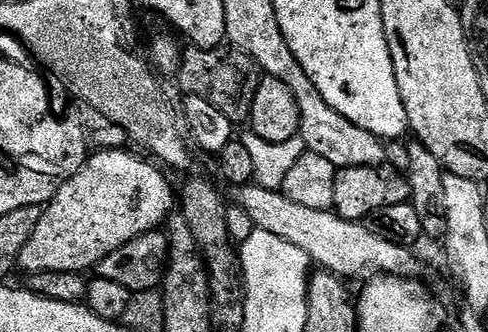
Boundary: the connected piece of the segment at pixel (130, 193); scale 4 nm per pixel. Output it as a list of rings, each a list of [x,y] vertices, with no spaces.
[[[104,149],[90,154],[77,175],[67,180],[61,191],[57,191],[57,195],[47,202],[37,228],[33,230],[33,235],[29,235],[29,243],[21,247],[18,268],[24,269],[27,275],[45,271],[86,274],[87,269],[98,267],[105,255],[113,255],[117,247],[125,247],[125,243],[141,235],[156,232],[172,216],[171,208],[174,205],[176,208],[177,193],[175,189],[171,190],[166,177],[156,169],[158,166],[149,163],[127,149]]]

